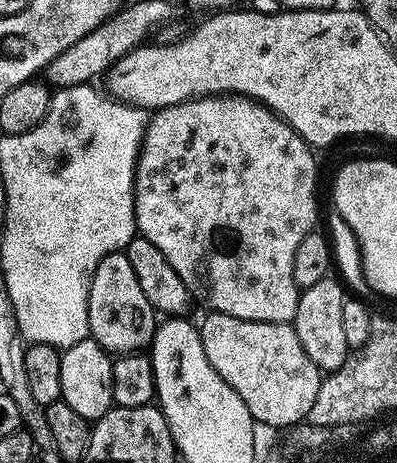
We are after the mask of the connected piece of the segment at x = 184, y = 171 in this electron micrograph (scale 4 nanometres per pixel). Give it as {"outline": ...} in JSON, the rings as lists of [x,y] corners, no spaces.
{"outline":[[[250,99],[245,104],[245,161],[231,161],[231,151],[217,151],[217,149],[179,149],[179,133],[165,133],[165,143],[159,137],[147,147],[139,147],[137,164],[133,174],[133,215],[136,218],[137,230],[159,249],[163,259],[175,269],[175,275],[183,279],[189,288],[190,298],[202,301],[215,313],[226,313],[239,319],[248,321],[272,321],[274,323],[292,322],[297,306],[299,290],[293,284],[293,255],[295,247],[303,243],[308,233],[314,232],[317,221],[317,161],[313,158],[314,150],[305,144],[305,140],[277,116],[272,109]]]}

